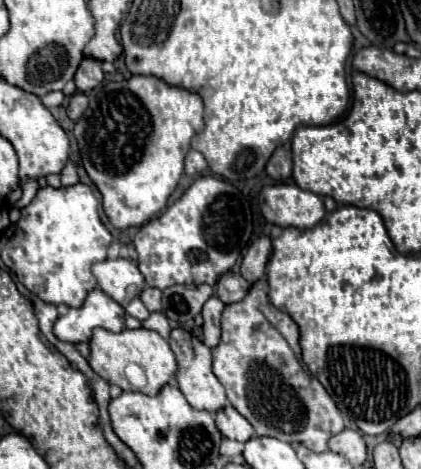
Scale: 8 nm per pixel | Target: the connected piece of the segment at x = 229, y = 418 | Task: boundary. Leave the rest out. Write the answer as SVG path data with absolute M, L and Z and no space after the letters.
M227 404L225 408L221 408L221 410L215 412L215 424L217 424L219 432L225 438L247 442L249 438L255 436L253 426L231 404Z

